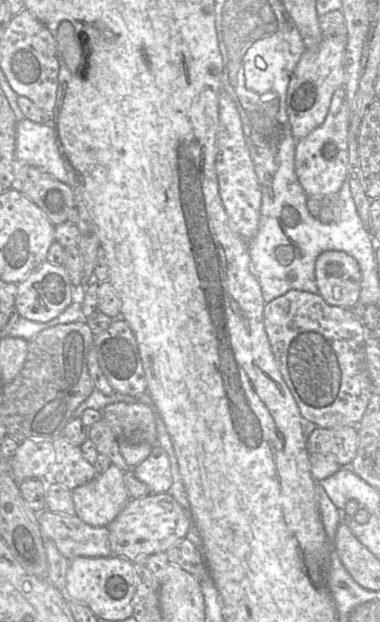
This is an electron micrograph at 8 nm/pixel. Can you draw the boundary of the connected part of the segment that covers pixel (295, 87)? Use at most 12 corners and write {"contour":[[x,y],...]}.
{"contour":[[347,35],[305,49],[286,111],[295,140],[325,120],[344,82]]}

